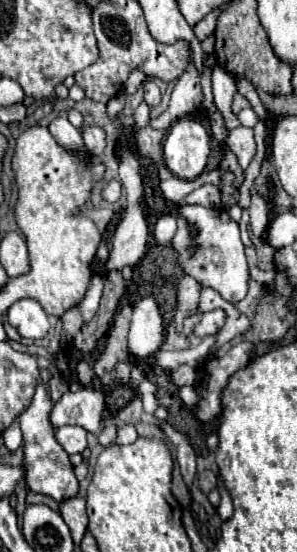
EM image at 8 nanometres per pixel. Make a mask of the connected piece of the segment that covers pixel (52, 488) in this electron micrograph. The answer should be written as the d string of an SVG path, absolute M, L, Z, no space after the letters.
M39 382L31 406L19 416L19 424L23 430L25 482L27 482L29 490L33 490L33 492L51 496L53 500L67 500L67 498L77 496L79 482L73 474L73 464L69 462L69 454L63 450L63 446L55 438L55 430L49 420L51 408L53 408L53 402L49 396L49 388L45 382Z

